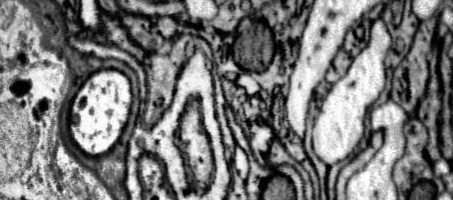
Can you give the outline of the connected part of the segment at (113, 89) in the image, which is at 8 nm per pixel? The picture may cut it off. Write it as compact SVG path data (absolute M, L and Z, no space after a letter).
M97 70L93 72L71 102L71 118L69 132L75 144L87 156L103 156L107 154L123 134L131 110L131 82L119 70Z

